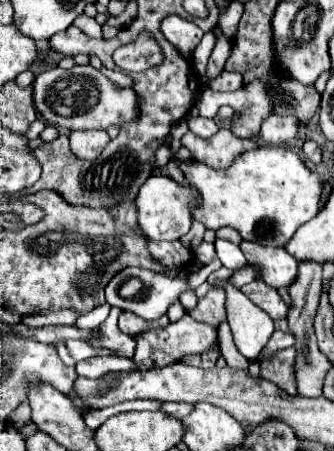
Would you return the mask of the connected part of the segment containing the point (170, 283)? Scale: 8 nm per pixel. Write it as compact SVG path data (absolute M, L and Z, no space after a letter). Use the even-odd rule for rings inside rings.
M126 267L124 271L118 271L106 287L106 301L114 307L132 311L144 319L158 319L160 315L166 313L166 309L178 301L178 295L182 291L186 291L186 279L172 279L148 269L140 269L140 267Z

